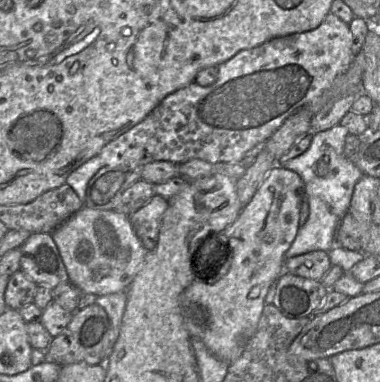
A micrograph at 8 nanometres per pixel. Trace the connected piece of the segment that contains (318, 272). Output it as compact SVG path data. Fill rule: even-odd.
M311 251L285 260L284 272L321 281L332 267L326 251Z

